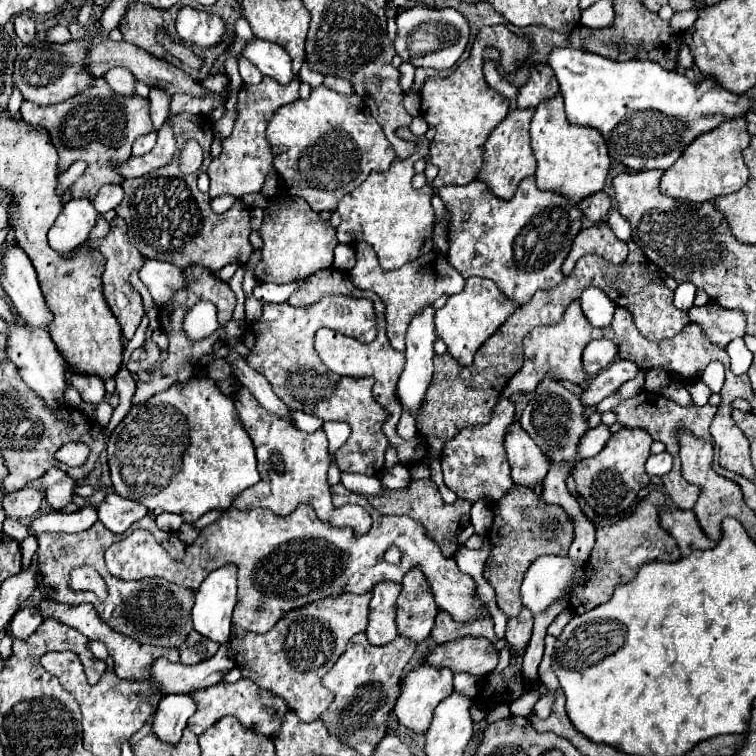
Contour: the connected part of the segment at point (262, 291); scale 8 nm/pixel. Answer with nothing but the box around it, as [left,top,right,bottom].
[254,281,304,303]

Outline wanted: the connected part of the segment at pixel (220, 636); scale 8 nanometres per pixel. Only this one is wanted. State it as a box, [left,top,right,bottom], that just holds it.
[192,565,236,643]

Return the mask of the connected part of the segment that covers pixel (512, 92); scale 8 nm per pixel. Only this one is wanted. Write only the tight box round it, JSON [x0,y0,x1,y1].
[496,81,518,111]

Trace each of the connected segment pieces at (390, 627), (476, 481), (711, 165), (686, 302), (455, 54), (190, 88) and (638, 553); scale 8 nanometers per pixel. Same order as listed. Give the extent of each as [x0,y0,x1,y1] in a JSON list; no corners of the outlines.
[[366,581,400,647],[442,397,514,503],[660,117,750,203],[674,283,696,311],[394,3,470,69],[68,21,208,97],[578,491,680,609]]

